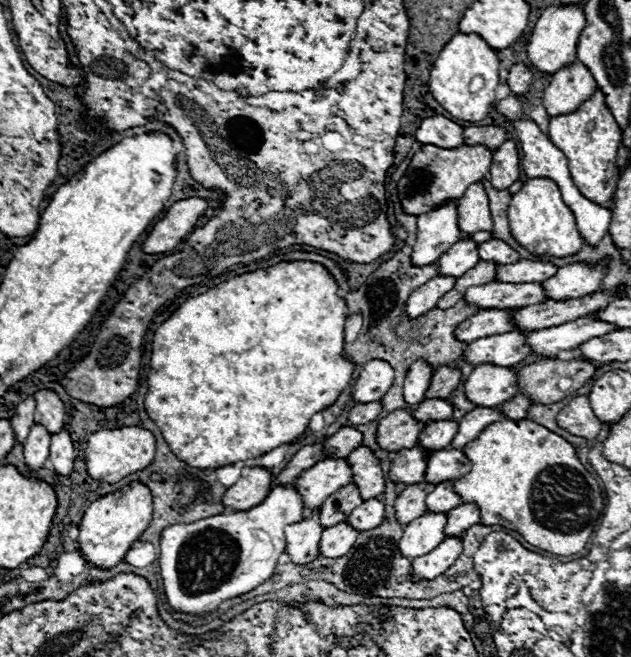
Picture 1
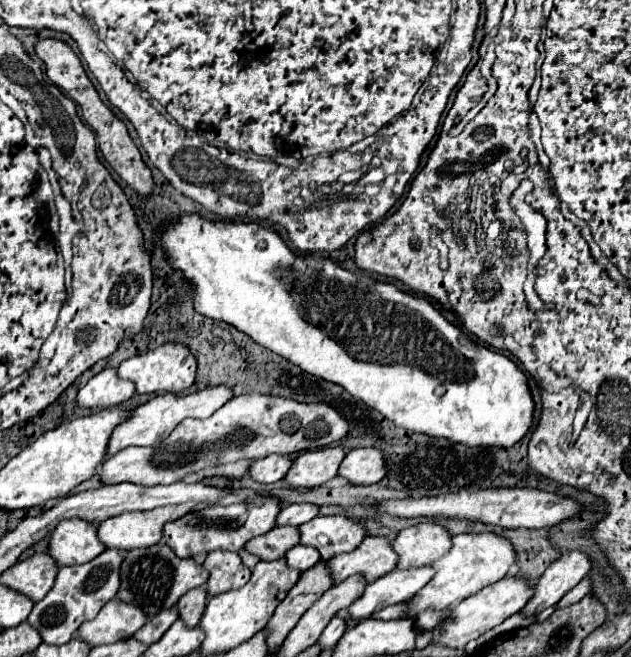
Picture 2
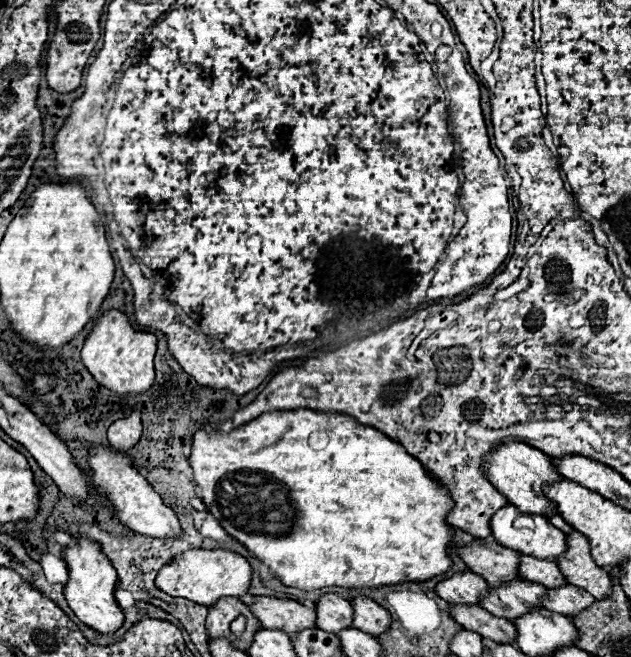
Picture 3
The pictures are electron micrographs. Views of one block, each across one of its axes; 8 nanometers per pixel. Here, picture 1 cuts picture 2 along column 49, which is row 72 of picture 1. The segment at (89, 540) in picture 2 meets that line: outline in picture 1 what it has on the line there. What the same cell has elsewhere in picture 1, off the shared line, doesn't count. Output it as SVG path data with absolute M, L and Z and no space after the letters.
M550 4L544 14L538 18L530 42L526 46L528 50L528 58L534 64L536 70L546 72L546 74L554 74L558 68L566 66L568 62L576 60L576 46L578 46L578 38L582 34L582 30L586 28L586 16L582 10L582 4Z

